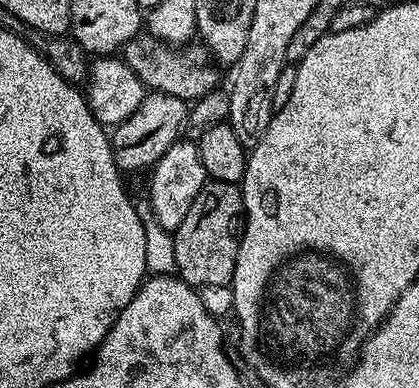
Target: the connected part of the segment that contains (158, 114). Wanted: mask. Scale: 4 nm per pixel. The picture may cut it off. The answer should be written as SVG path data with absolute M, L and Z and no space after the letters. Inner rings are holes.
M147 92L140 107L136 107L136 111L132 111L132 115L124 119L124 123L113 126L109 134L112 155L119 170L129 174L128 172L134 173L137 169L143 169L143 171L153 169L155 163L164 155L164 151L168 151L168 147L175 145L183 136L187 114L187 102L176 95Z

